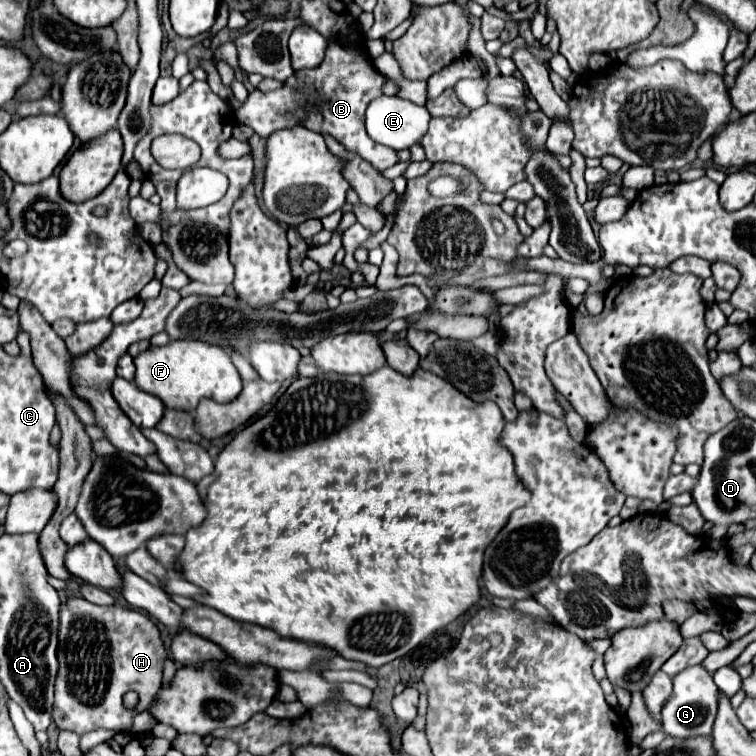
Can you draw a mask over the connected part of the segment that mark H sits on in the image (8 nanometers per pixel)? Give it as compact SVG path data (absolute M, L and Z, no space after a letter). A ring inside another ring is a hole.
M72 597L60 607L60 627L58 627L58 677L56 677L56 699L54 699L54 711L52 719L58 725L58 729L68 729L78 735L84 735L94 729L116 729L116 731L128 731L132 725L132 717L142 713L154 693L160 689L163 678L164 660L168 652L158 627L150 621L150 617L142 615L136 609L126 609L120 605L112 607L100 607L94 605L82 597ZM128 691L136 691L140 695L140 701L134 709L126 709L122 703L122 697Z

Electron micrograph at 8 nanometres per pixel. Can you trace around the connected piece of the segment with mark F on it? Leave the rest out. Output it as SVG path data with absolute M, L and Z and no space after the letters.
M178 339L164 347L150 347L134 359L136 365L136 385L160 397L166 407L194 411L198 401L208 397L218 403L230 403L242 391L242 379L234 367L226 349L210 345L206 341Z

